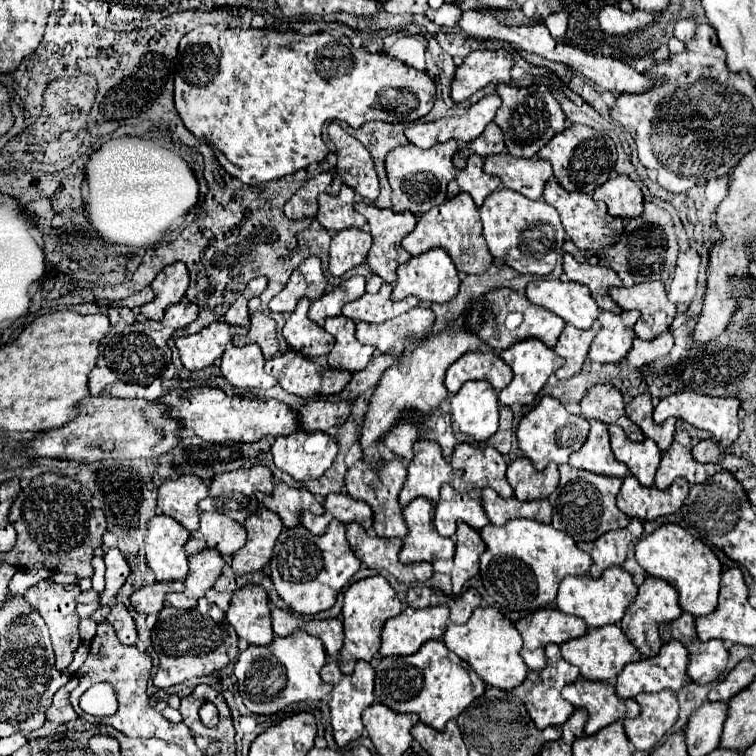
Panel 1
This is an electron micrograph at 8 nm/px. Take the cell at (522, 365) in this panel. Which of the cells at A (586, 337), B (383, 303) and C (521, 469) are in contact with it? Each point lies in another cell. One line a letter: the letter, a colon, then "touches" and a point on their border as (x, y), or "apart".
A: touches (558, 354)
B: apart
C: apart

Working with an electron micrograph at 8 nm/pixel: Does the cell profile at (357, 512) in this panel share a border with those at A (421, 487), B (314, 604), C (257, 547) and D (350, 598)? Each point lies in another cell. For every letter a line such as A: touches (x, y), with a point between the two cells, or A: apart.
A: apart
B: touches (340, 521)
C: apart
D: apart

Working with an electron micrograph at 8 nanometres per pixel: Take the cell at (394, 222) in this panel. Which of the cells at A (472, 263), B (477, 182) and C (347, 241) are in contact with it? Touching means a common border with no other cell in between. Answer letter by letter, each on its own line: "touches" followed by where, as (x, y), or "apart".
A: touches (406, 235)
B: apart
C: touches (370, 246)

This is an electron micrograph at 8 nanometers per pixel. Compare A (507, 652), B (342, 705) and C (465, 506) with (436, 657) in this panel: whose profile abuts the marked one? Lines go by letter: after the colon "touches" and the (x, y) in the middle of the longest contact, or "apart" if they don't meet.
A: touches (464, 661)
B: touches (374, 684)
C: apart

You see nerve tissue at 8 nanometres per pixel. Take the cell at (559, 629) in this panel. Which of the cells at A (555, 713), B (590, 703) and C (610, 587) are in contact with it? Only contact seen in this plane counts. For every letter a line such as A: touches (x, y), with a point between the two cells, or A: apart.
A: touches (545, 657)
B: apart
C: touches (572, 615)

